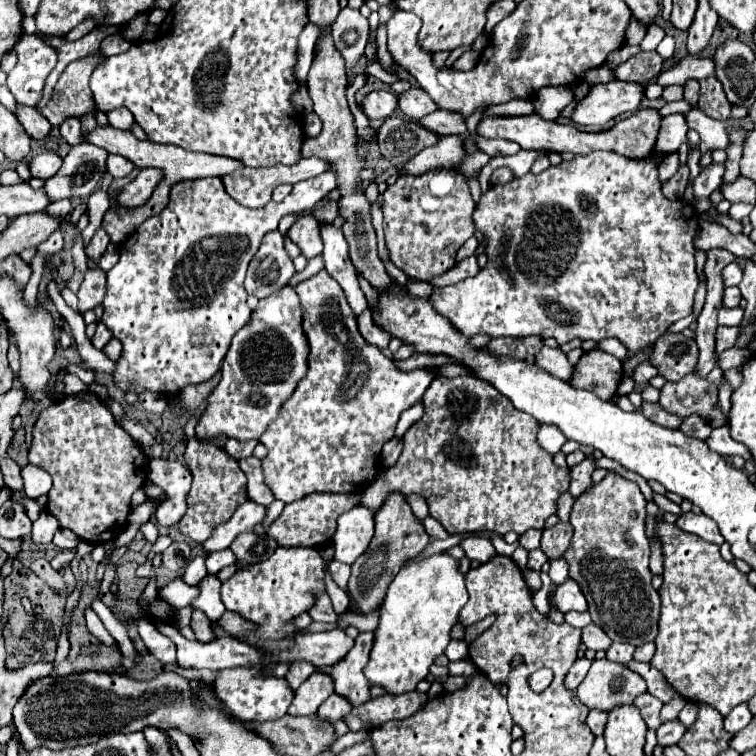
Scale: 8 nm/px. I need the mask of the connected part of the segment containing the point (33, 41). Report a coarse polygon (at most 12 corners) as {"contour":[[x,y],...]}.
{"contour":[[37,35],[15,45],[7,77],[19,105],[37,107],[57,51]]}

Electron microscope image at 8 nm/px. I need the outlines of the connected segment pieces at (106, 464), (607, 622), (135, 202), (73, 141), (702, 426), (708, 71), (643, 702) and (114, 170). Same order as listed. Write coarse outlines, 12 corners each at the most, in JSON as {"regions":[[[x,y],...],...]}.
{"regions":[[[91,391],[41,411],[45,511],[89,543],[125,531],[149,473]],[[609,471],[563,553],[611,641],[657,637],[645,497]],[[143,169],[119,195],[119,205],[139,207],[161,181],[161,171]],[[77,119],[65,121],[61,137],[69,145],[79,145],[81,123]],[[685,417],[679,429],[701,441],[711,433],[705,419]],[[683,57],[667,67],[659,85],[681,85],[715,73],[713,59]],[[643,693],[633,701],[647,727],[657,731],[663,703]],[[121,155],[107,157],[107,173],[115,179],[133,171],[133,163]]]}

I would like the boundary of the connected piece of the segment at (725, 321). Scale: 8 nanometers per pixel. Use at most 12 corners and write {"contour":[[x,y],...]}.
{"contour":[[721,309],[719,325],[739,325],[743,309]]}

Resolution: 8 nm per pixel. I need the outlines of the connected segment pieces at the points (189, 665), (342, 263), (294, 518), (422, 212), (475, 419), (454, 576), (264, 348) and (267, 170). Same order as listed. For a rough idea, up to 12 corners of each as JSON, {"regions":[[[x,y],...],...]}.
{"regions":[[[157,625],[177,645],[183,669],[253,667],[263,653],[229,635],[187,641]],[[321,223],[325,269],[343,287],[357,317],[367,309],[349,245],[339,227]],[[313,493],[285,505],[267,535],[285,547],[331,541],[359,493]],[[451,169],[383,193],[391,261],[419,281],[455,265],[475,233]],[[471,375],[433,379],[365,487],[451,535],[543,531],[569,469]],[[459,559],[405,563],[365,677],[413,691],[467,603]],[[293,287],[235,337],[195,433],[259,439],[305,377]],[[319,157],[293,165],[241,167],[221,181],[237,203],[257,209],[281,183],[329,171]]]}

